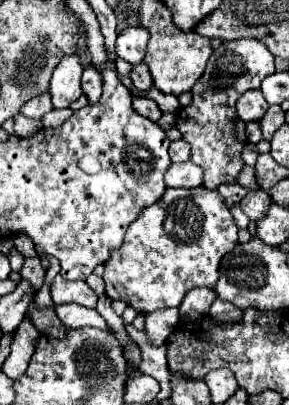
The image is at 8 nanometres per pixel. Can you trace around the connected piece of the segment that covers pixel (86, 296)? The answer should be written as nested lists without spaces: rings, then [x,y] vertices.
[[[58,274],[54,278],[52,286],[50,286],[50,292],[52,292],[54,306],[80,304],[80,306],[86,306],[86,308],[96,308],[96,294],[94,294],[94,290],[90,290],[88,284],[82,282],[82,280],[68,282],[68,280],[64,280]]]

